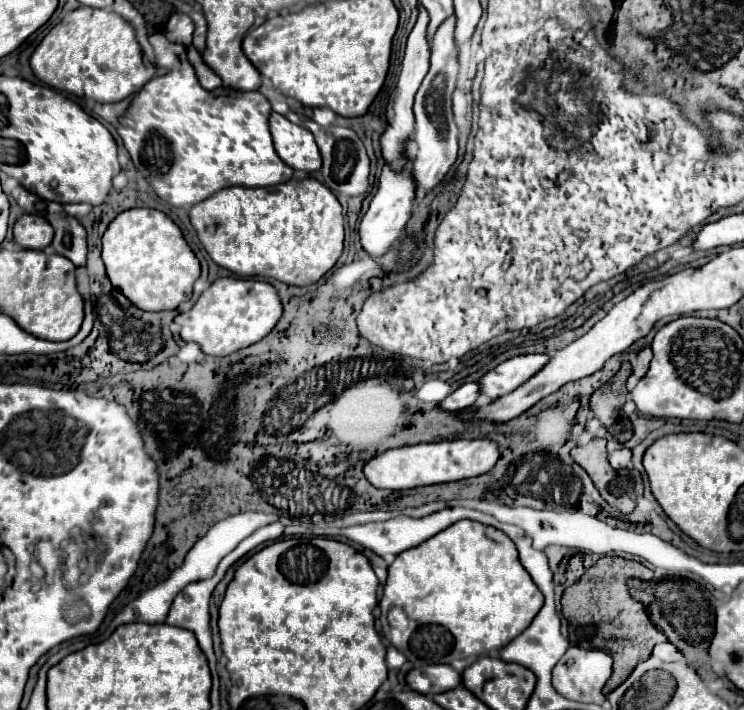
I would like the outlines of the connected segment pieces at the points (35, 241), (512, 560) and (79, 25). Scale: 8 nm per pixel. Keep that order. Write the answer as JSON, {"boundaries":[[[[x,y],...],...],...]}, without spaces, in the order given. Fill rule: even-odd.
{"boundaries":[[[[22,215],[14,223],[14,241],[24,249],[44,249],[52,243],[54,229],[40,215]]],[[[464,519],[436,533],[426,543],[402,551],[388,567],[388,581],[380,599],[380,625],[388,643],[404,653],[414,667],[424,667],[430,663],[480,657],[492,649],[502,649],[532,623],[542,605],[544,595],[520,565],[516,545],[502,531]]],[[[78,7],[54,25],[32,53],[30,67],[34,75],[52,89],[98,103],[122,101],[140,91],[152,77],[168,72],[154,67],[146,59],[140,43],[136,41],[134,27],[130,27],[126,19],[118,13],[92,7]]]]}

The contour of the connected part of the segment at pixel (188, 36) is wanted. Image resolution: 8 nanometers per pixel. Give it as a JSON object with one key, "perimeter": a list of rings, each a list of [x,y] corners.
{"perimeter":[[[174,13],[168,21],[166,37],[170,41],[176,41],[176,43],[188,47],[192,43],[192,31],[194,31],[194,23],[184,13]]]}

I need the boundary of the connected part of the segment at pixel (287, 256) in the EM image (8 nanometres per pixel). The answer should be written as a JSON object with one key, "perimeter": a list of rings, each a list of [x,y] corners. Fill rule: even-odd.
{"perimeter":[[[314,177],[274,187],[228,187],[190,209],[200,243],[224,269],[240,277],[268,277],[306,287],[320,281],[344,249],[344,217],[336,195]],[[310,185],[310,197],[306,197]],[[276,263],[276,271],[274,271]]]}

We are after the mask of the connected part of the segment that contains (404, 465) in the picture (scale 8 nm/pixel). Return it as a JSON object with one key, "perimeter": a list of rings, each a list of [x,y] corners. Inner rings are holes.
{"perimeter":[[[446,439],[436,443],[418,443],[418,445],[404,445],[398,449],[388,449],[368,463],[364,463],[366,479],[378,489],[402,491],[422,485],[434,483],[450,483],[458,479],[470,479],[484,475],[494,467],[498,461],[498,445],[490,439]]]}

